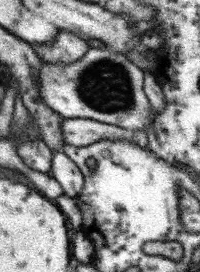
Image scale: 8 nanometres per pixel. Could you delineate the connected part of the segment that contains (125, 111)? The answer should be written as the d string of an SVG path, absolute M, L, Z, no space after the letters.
M89 47L80 60L69 64L43 62L38 90L42 102L65 119L93 119L122 129L148 133L154 129L149 118L151 105L143 92L143 72L125 54Z

